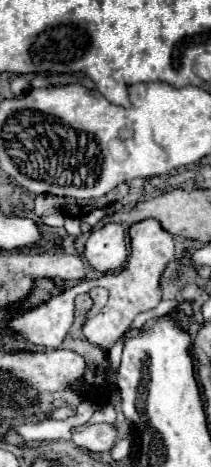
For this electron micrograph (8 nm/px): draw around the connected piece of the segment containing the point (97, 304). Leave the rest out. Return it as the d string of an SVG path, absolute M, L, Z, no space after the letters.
M94 288L94 290L90 292L90 296L92 296L92 300L94 300L90 312L96 314L96 312L100 312L100 310L106 306L106 302L108 302L108 292L106 292L104 288Z

